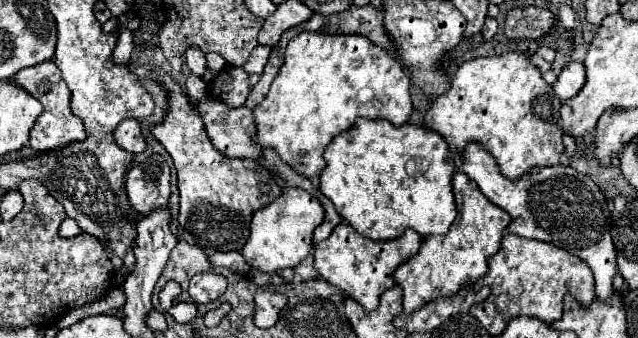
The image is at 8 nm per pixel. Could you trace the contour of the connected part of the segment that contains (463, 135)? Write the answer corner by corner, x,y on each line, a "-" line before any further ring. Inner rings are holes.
504,53
464,61
452,75
450,89
430,99
424,121
426,127
438,131
446,139
450,151
454,153
464,151
470,143
480,143
496,159
502,175
510,181
516,181
534,167
552,167
560,163
560,155
564,153
562,131
558,127
560,107
560,99
556,99
552,87
542,79
542,73
530,63
526,55

